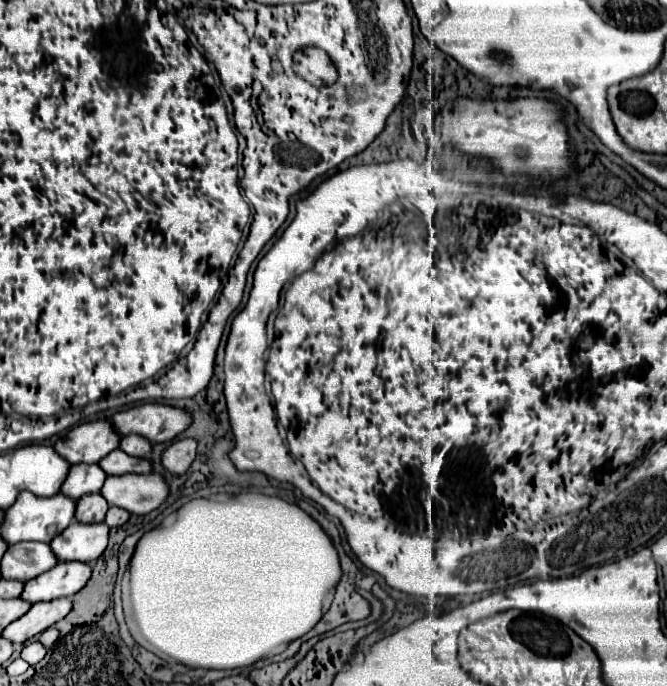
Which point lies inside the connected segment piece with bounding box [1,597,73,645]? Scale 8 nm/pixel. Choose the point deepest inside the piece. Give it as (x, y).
(42, 615)

